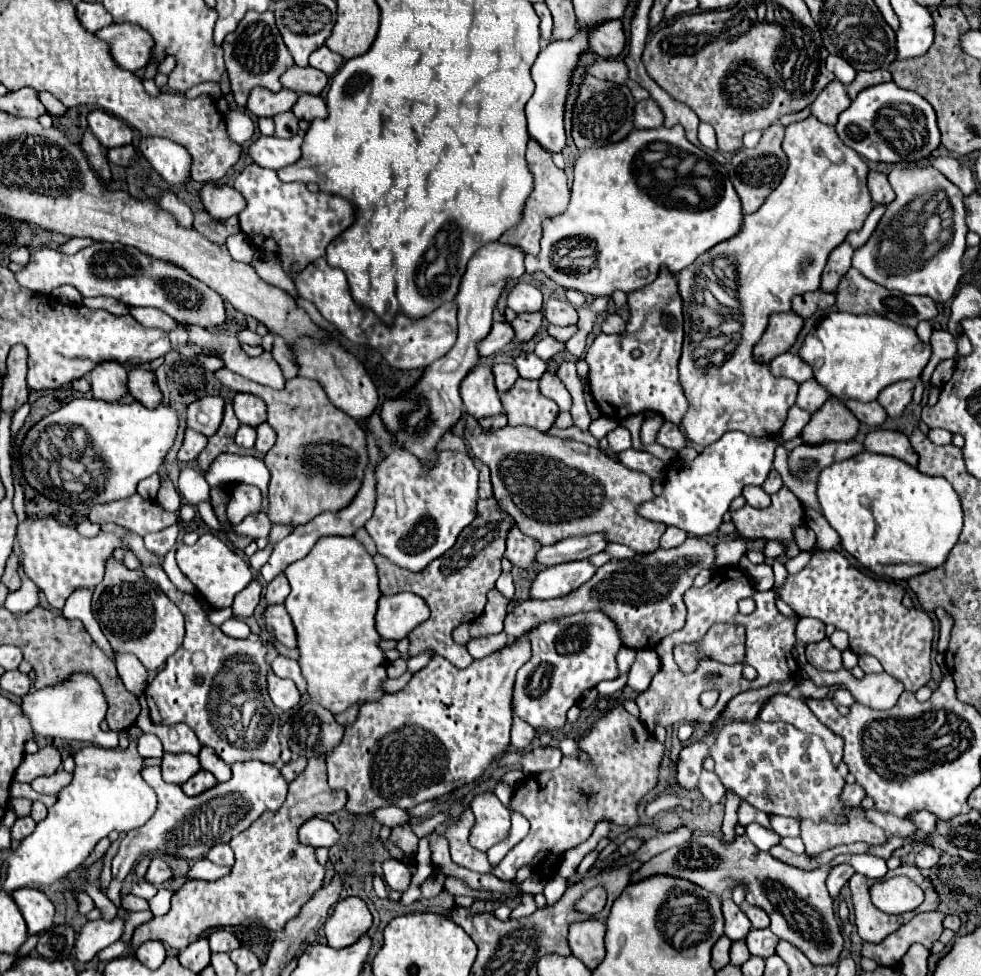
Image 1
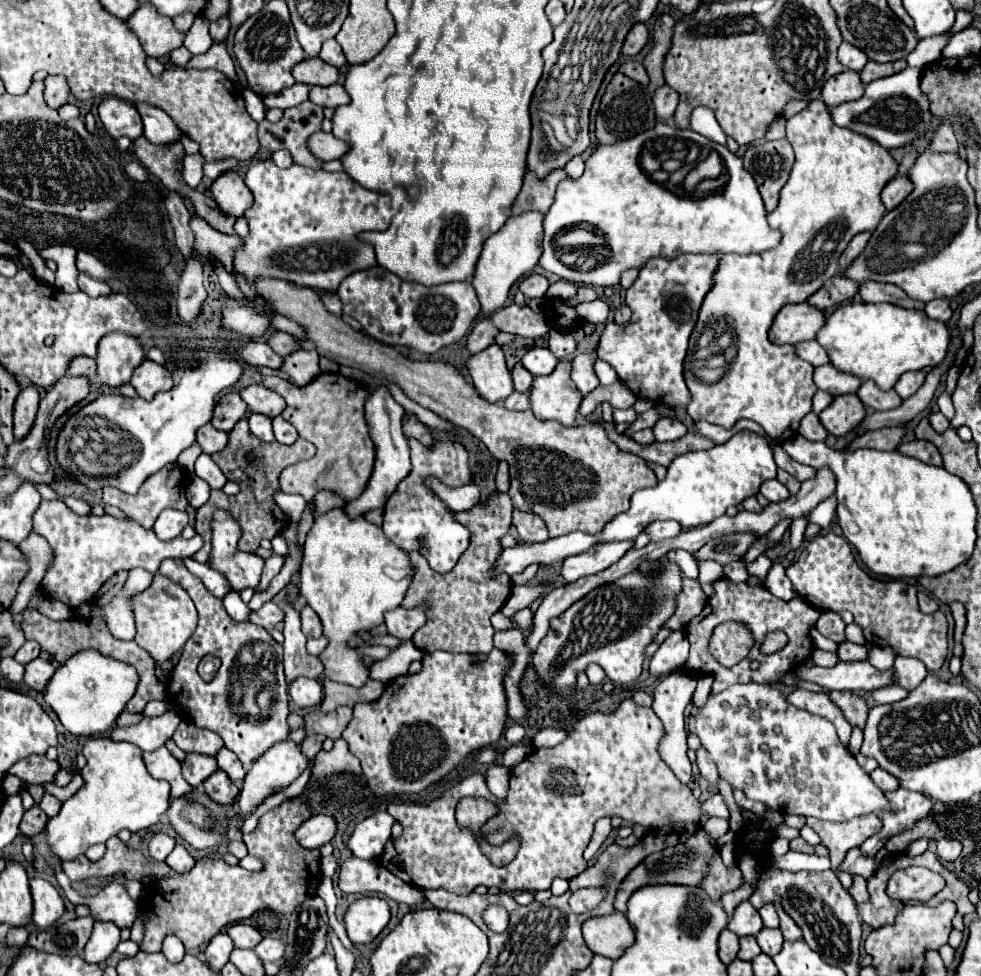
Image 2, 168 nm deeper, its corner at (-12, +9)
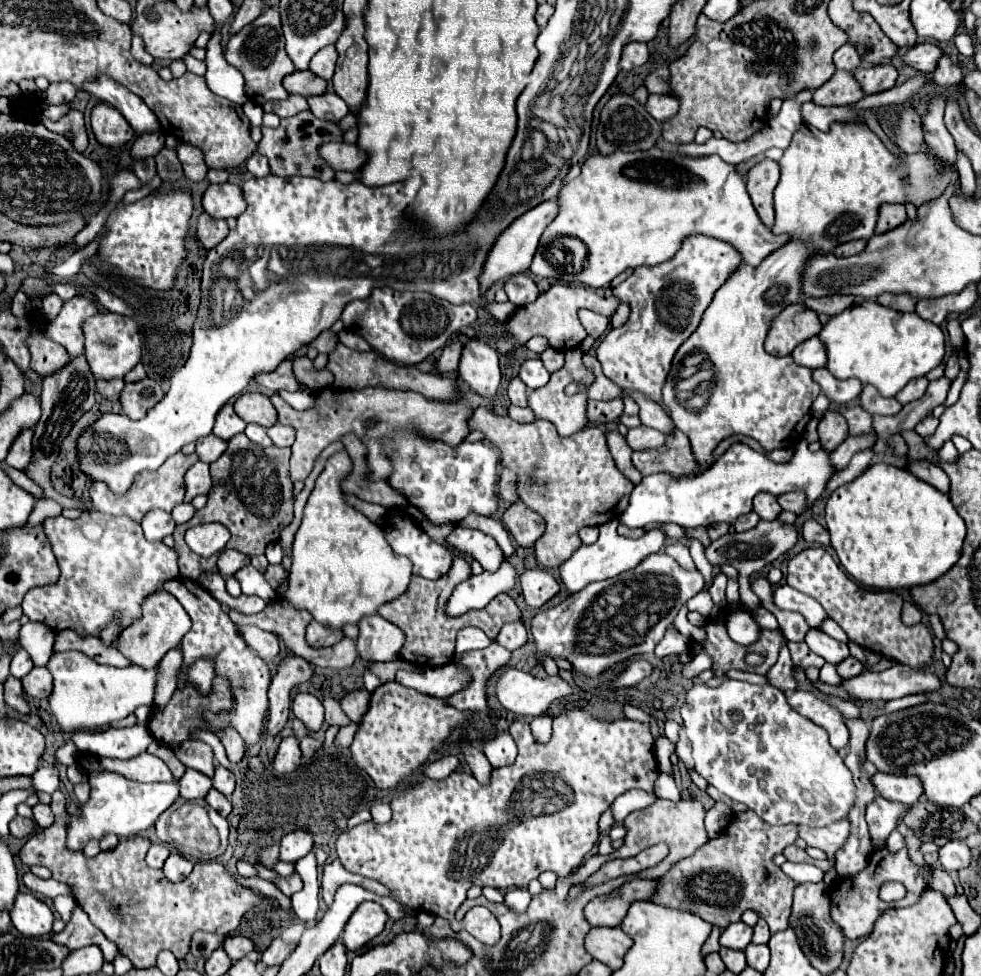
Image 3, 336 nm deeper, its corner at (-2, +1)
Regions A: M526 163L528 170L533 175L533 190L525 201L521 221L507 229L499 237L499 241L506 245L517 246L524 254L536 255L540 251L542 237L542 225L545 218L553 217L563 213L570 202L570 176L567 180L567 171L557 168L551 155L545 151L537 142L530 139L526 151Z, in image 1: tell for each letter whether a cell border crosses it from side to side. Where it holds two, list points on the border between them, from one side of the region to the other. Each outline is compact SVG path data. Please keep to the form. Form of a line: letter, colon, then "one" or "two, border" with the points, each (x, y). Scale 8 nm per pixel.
A: one

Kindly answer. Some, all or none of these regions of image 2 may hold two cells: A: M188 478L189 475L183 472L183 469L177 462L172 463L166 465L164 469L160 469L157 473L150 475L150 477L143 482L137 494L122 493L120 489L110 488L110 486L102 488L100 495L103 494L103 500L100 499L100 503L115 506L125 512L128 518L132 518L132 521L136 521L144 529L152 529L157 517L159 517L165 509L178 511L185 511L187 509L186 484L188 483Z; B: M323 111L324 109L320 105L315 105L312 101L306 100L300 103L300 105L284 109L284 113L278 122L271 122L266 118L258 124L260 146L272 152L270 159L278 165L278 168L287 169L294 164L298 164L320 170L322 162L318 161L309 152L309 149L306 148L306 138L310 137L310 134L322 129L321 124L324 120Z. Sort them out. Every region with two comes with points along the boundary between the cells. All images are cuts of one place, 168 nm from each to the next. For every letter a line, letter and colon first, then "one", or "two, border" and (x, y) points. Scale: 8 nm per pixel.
A: one
B: two, border (272, 152), (284, 148), (289, 152), (289, 157), (294, 163)

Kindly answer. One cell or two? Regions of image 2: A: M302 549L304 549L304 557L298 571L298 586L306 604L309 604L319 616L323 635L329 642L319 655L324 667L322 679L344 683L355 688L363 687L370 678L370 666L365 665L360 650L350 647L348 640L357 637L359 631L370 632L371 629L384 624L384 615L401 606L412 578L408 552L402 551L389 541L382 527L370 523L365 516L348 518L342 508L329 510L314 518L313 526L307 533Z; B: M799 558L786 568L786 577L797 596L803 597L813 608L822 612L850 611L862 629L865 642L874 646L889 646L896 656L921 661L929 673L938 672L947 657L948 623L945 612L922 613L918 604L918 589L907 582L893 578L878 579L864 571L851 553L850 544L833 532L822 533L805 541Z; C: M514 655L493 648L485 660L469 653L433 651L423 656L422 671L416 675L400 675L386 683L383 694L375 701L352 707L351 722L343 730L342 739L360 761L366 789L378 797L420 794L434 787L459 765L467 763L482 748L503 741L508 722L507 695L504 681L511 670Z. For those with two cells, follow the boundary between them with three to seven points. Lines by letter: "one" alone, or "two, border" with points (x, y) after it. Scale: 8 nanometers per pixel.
A: one
B: one
C: one

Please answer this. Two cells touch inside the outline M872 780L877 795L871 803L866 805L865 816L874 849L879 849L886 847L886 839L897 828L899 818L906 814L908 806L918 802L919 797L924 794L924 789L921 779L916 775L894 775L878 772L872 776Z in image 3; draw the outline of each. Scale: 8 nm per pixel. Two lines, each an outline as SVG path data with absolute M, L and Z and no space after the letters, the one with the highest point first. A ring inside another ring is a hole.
M878 772L872 776L876 794L880 797L911 806L924 794L923 783L916 775L894 775Z
M878 795L866 805L866 821L870 830L874 849L886 847L886 839L897 828L899 818L908 811L908 806L888 801Z

